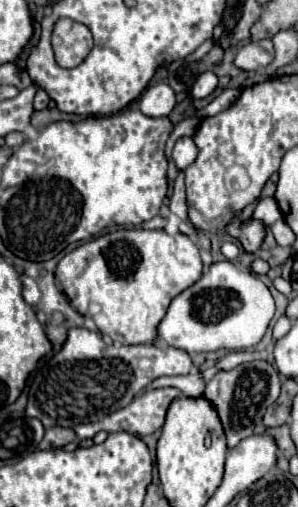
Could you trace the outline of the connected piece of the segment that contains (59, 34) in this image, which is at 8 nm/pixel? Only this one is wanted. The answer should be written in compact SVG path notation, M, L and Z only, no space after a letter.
M61 18L53 30L55 62L61 68L75 68L93 48L93 36L87 26Z

